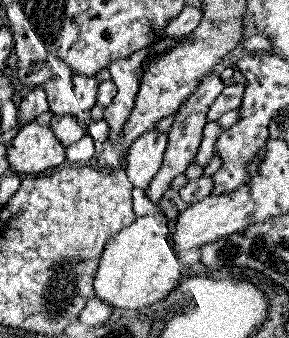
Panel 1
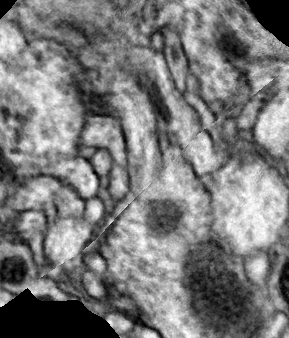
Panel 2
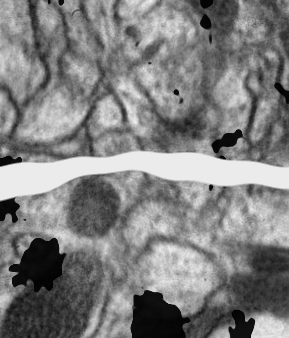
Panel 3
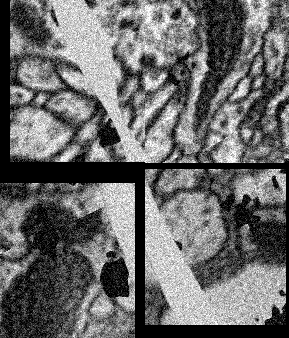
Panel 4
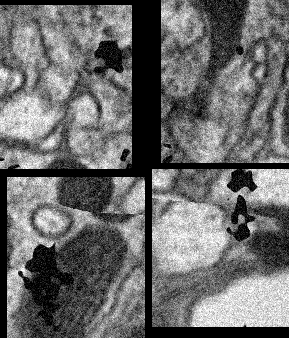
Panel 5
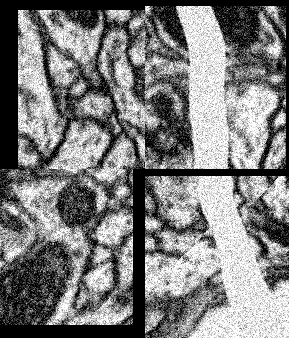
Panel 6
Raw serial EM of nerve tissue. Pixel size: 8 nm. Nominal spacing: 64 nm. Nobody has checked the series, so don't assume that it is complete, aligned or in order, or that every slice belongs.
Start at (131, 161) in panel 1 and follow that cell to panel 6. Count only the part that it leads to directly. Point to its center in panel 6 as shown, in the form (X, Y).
(112, 231)

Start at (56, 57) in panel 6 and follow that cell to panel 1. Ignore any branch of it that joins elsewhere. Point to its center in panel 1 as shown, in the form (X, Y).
(65, 98)

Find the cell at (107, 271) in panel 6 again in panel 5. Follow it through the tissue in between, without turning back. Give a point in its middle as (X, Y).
(138, 282)

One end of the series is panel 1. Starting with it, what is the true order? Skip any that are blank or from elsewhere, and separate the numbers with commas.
1, 2, 4, 5, 3, 6

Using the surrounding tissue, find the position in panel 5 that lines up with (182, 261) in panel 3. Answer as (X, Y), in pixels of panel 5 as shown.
(201, 217)

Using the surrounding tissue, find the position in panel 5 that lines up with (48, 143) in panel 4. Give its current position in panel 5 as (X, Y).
(38, 128)

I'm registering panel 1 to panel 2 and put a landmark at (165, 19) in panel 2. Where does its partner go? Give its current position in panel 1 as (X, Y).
(254, 67)

